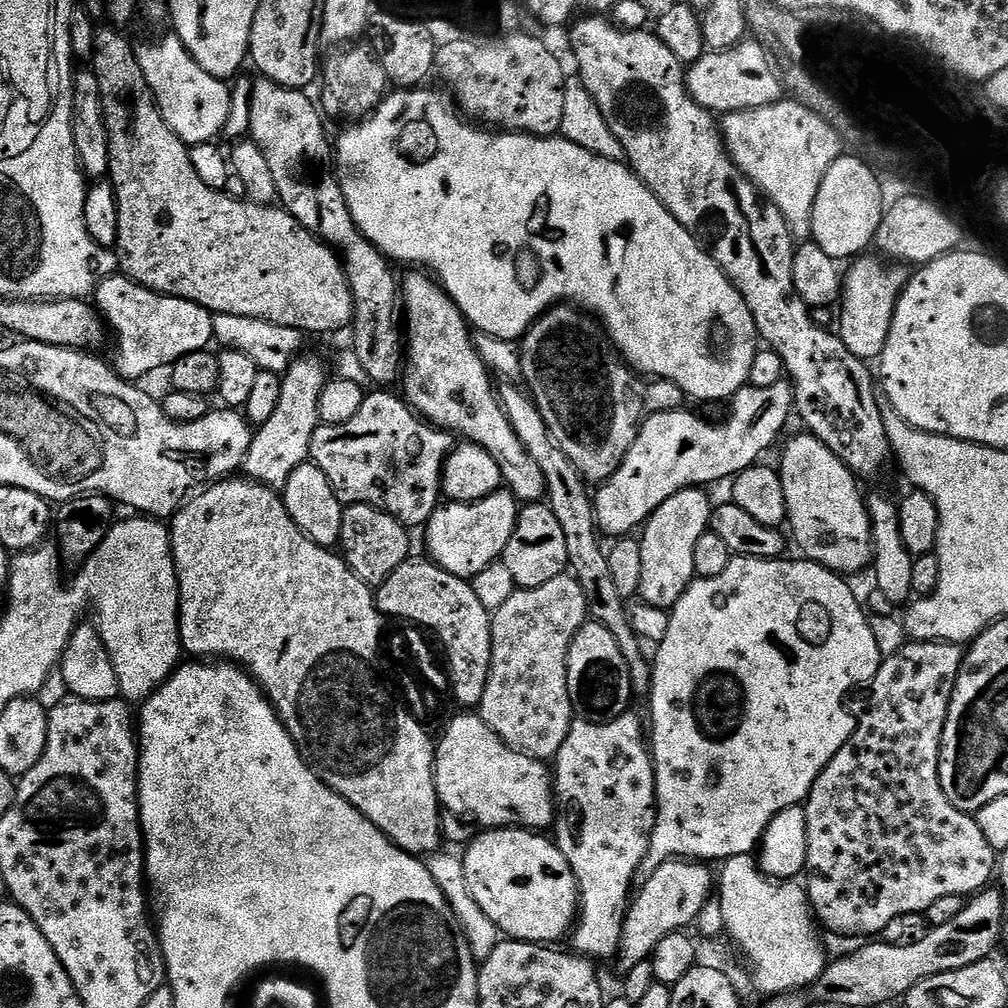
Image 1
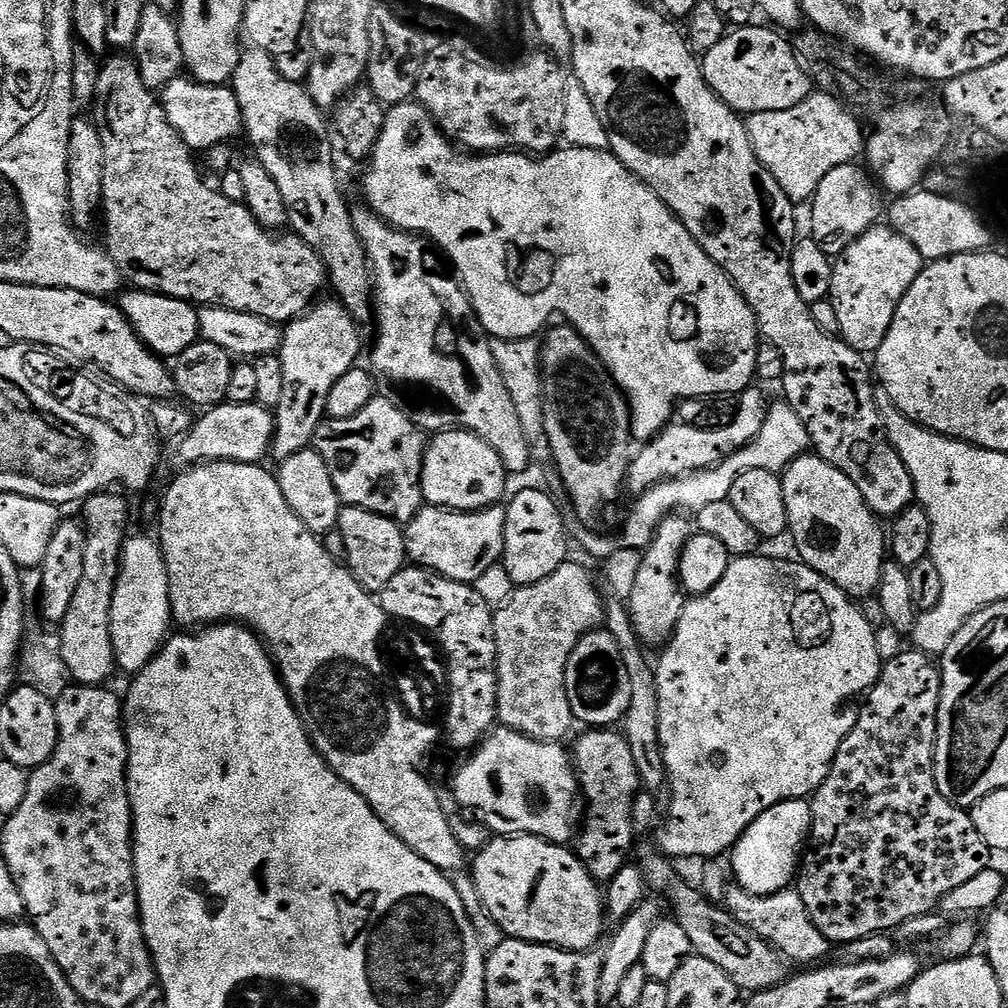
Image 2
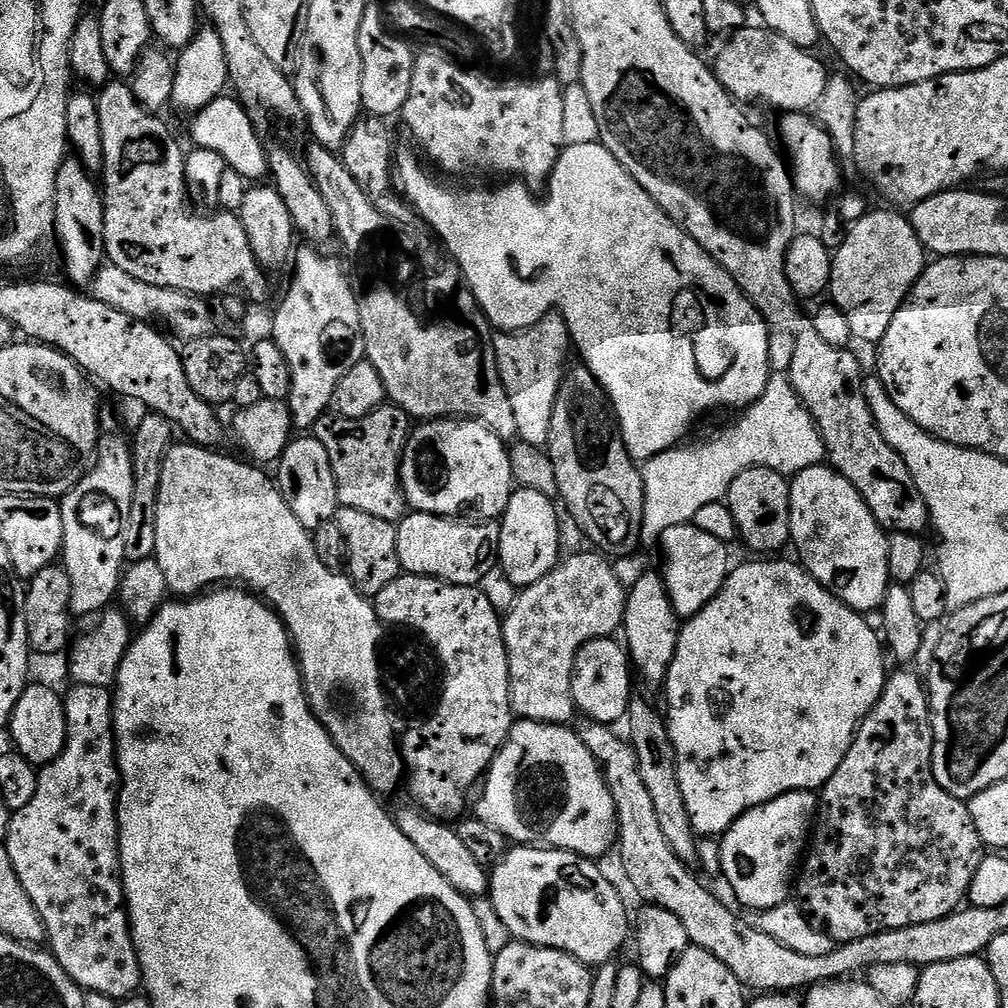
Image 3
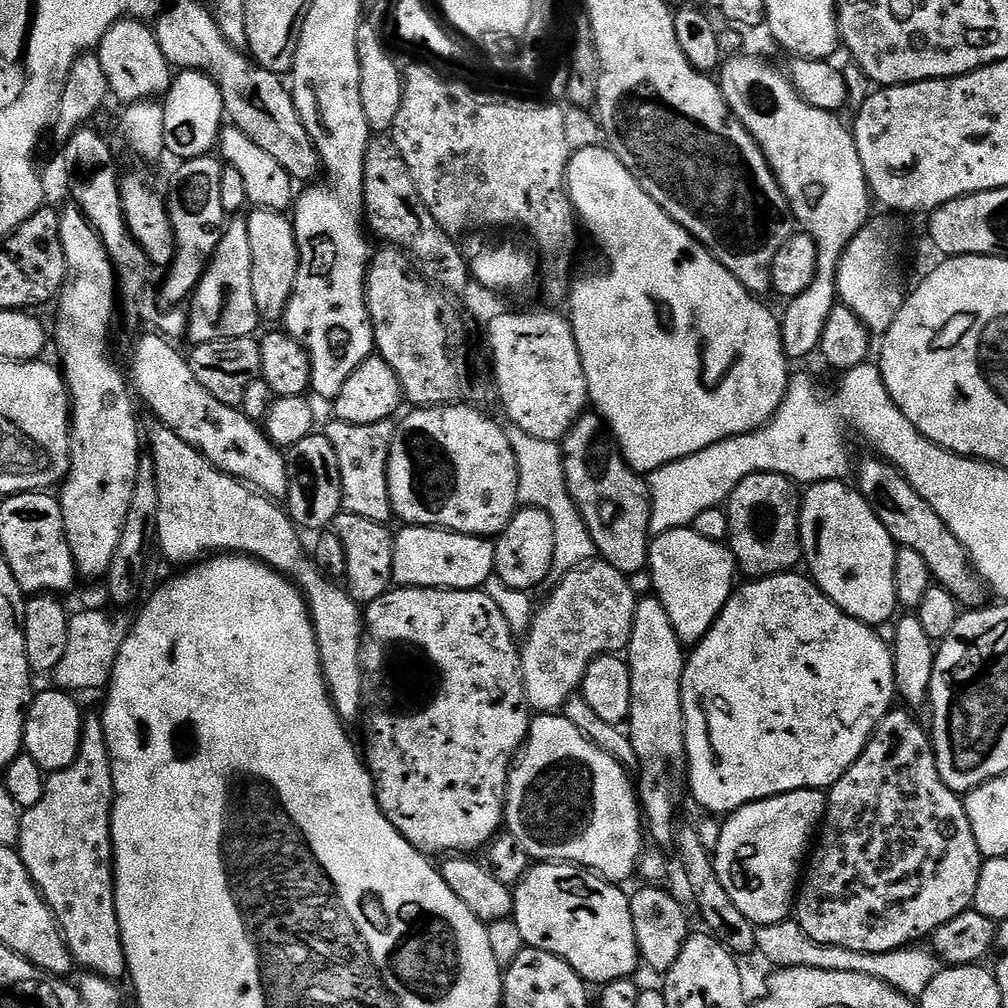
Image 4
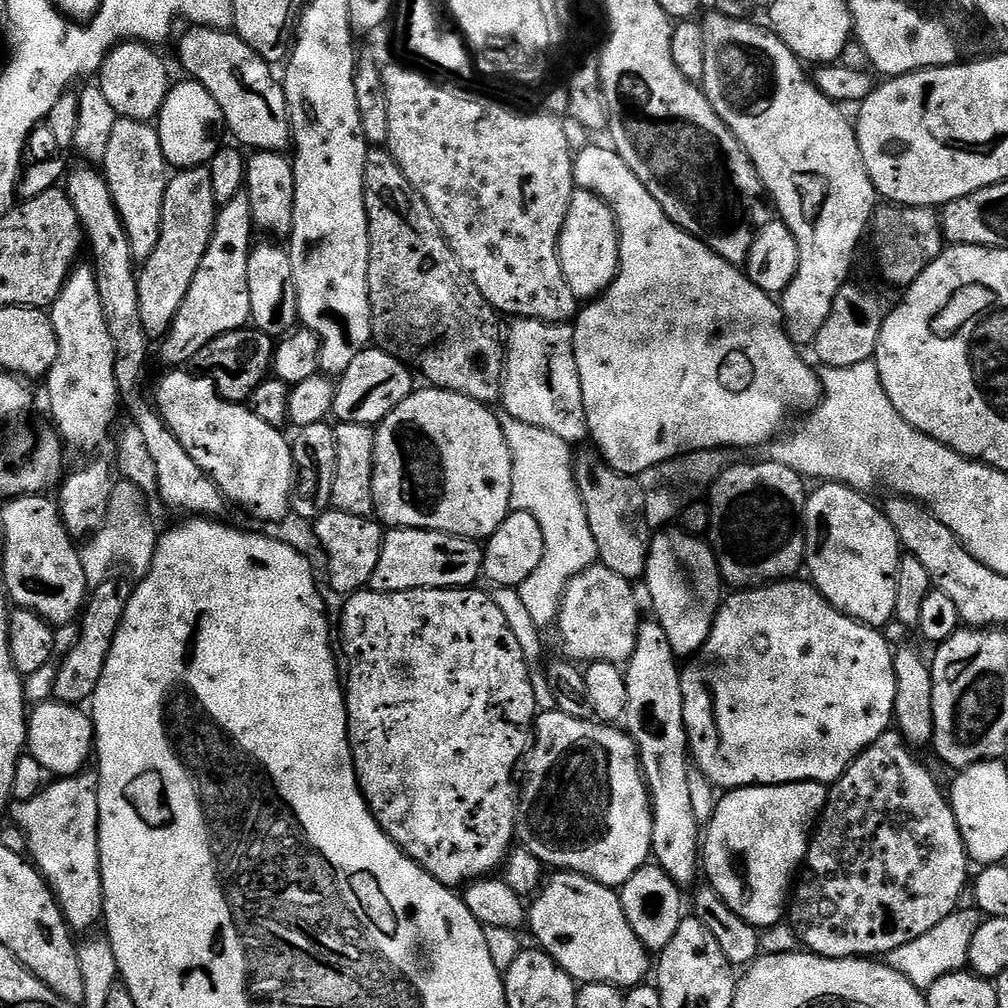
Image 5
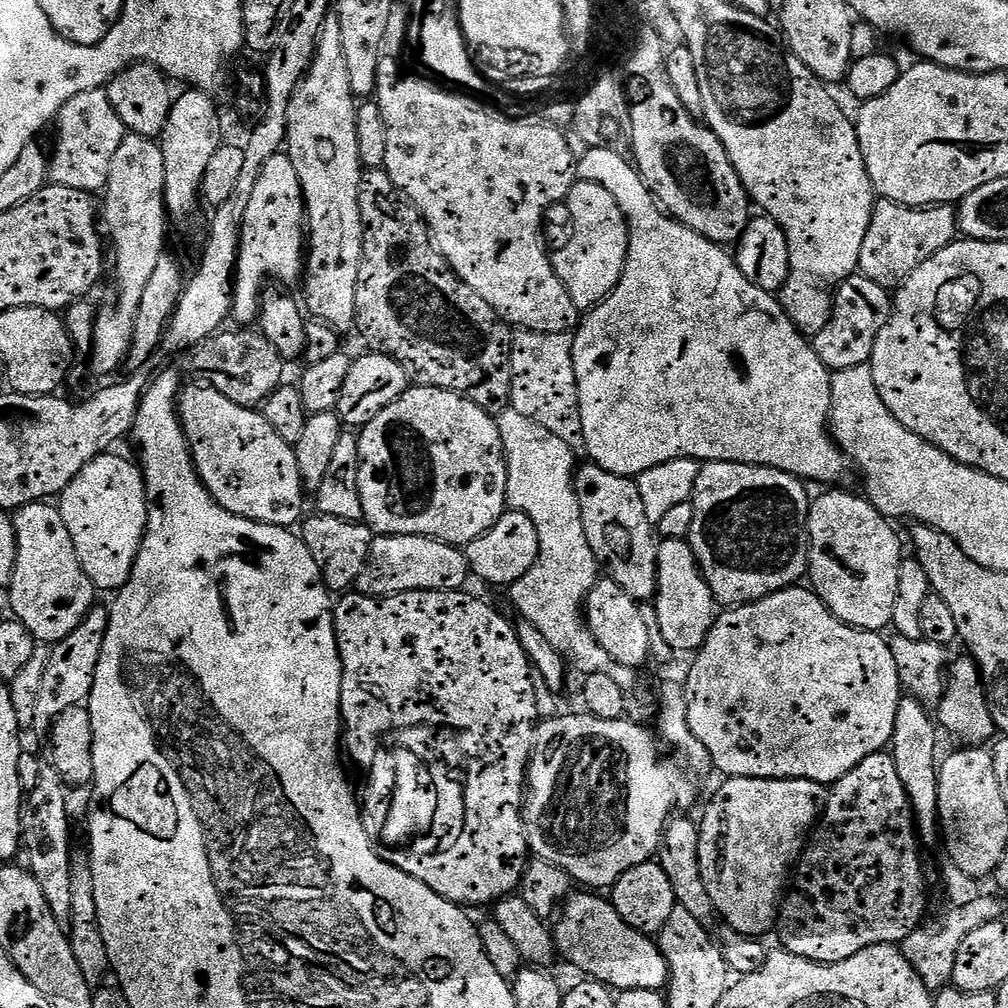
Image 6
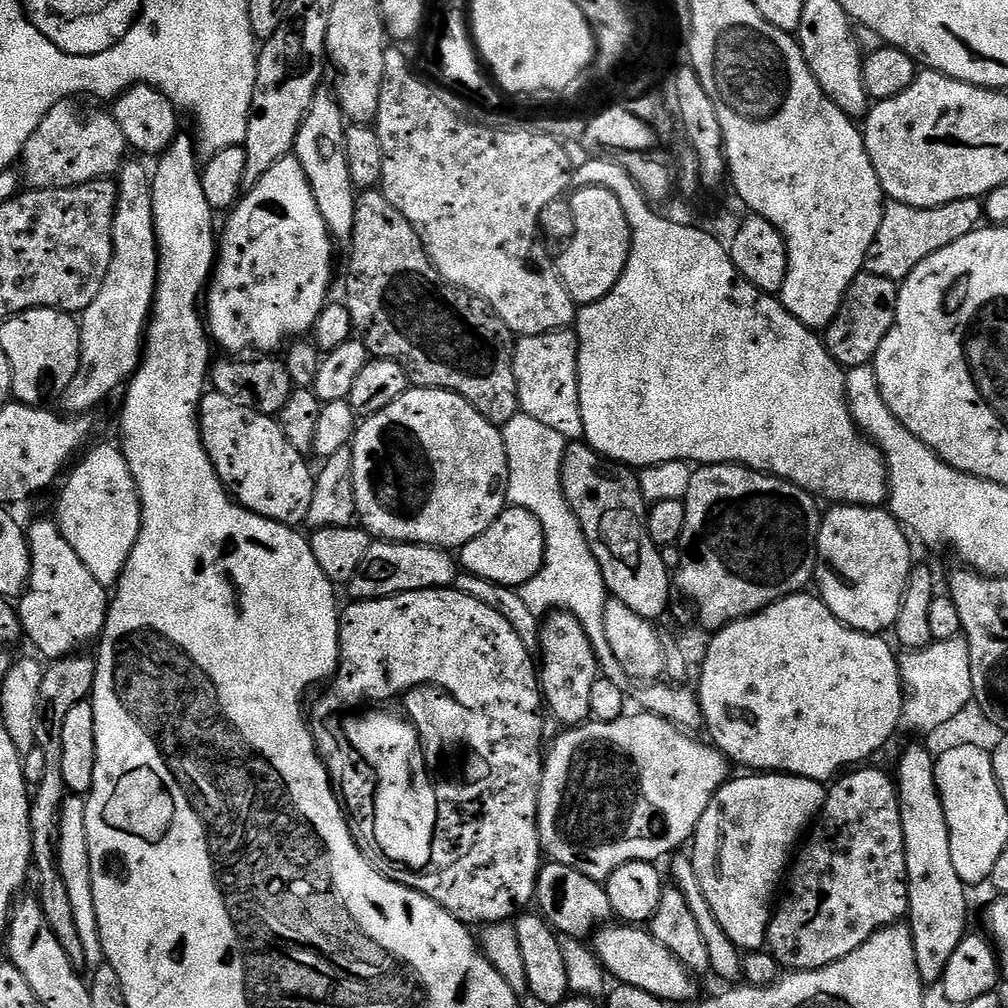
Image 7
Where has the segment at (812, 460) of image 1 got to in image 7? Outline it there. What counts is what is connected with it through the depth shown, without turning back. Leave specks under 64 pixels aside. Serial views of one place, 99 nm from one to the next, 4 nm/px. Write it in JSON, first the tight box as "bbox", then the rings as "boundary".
{"bbox":[815,504,914,634],"boundary":[[[840,504],[829,508],[832,509],[823,513],[816,539],[815,591],[824,605],[848,628],[873,634],[887,633],[887,628],[889,631],[896,623],[908,575],[914,567],[912,548],[908,545],[909,533],[891,512],[880,506]]]}

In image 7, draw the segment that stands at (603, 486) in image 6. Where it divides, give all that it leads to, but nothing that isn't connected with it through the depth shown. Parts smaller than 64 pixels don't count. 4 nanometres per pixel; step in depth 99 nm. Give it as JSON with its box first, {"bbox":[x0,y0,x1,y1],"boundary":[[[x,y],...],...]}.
{"bbox":[562,442,674,621],"boundary":[[[572,442],[564,449],[562,490],[586,534],[586,542],[594,558],[598,558],[598,566],[602,566],[602,578],[608,587],[609,597],[630,606],[630,610],[642,618],[659,621],[659,616],[668,608],[668,595],[674,592],[674,588],[670,583],[670,570],[660,557],[661,549],[656,547],[648,533],[646,501],[637,473],[625,465],[617,464],[615,460],[599,456],[587,442]]]}

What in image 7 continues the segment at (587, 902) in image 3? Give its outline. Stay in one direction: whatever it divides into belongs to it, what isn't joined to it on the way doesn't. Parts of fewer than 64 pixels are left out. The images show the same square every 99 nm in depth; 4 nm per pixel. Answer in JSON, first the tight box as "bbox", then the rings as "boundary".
{"bbox":[594,926,696,1004],"boundary":[[[613,926],[601,929],[594,938],[594,951],[597,959],[603,964],[604,971],[613,981],[629,984],[638,990],[646,990],[646,994],[654,994],[660,1000],[672,1004],[684,1004],[687,1000],[692,1000],[696,996],[696,984],[693,973],[685,968],[684,963],[676,957],[670,950],[666,950],[666,946],[662,946],[662,942],[658,942],[652,937],[651,931],[645,930],[640,926],[619,926],[620,928],[612,928]]]}

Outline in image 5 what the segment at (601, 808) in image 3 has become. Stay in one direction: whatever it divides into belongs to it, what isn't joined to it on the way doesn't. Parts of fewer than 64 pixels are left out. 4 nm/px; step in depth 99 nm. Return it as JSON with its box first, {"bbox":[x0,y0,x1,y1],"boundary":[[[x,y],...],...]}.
{"bbox":[516,711,652,889],"boundary":[[[557,711],[540,712],[534,721],[534,739],[523,761],[523,768],[524,785],[521,788],[519,785],[516,806],[516,836],[523,848],[530,850],[530,854],[534,854],[534,858],[538,858],[541,865],[553,864],[551,866],[553,869],[577,872],[583,876],[589,876],[591,880],[596,880],[600,884],[605,884],[608,888],[619,889],[638,869],[649,863],[652,855],[652,804],[648,801],[648,785],[645,784],[644,774],[640,771],[640,760],[636,756],[636,748],[632,745],[632,739],[628,737],[627,732],[592,718],[579,720],[570,718],[570,714]]]}

